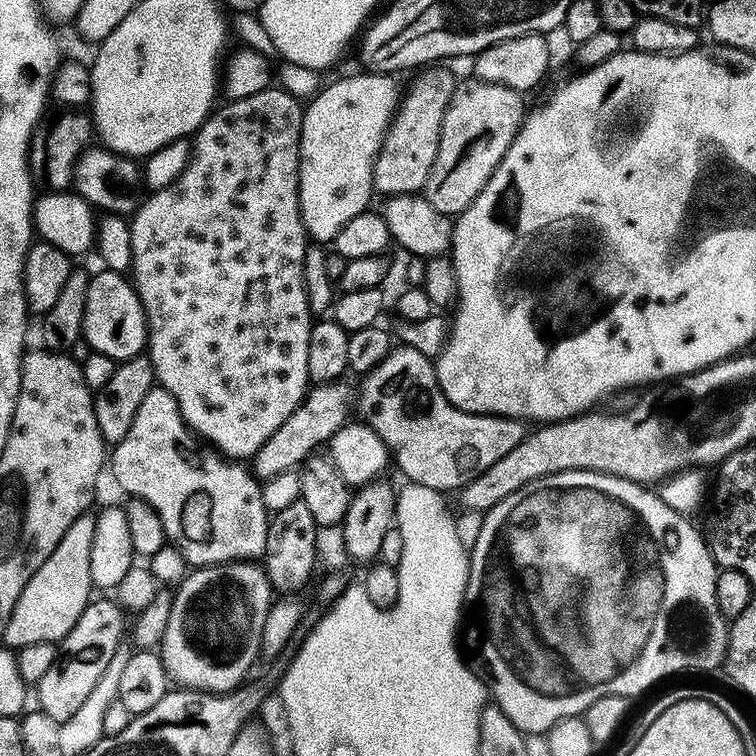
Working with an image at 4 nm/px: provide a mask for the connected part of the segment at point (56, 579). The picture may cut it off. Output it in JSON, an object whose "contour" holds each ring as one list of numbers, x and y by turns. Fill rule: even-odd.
{"contour":[[91,515,79,516,70,526,70,530,62,534,62,542,54,546,50,558,46,558,46,562,38,566,30,582,26,582,6,626,2,629,3,647,19,650,34,646,34,642,56,644,66,634,70,634,74,622,78,622,94,592,90,578,90,542,95,524]]}

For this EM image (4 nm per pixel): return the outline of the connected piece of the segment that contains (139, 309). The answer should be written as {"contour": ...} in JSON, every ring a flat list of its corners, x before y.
{"contour":[[101,270,97,276,93,275,88,281,86,290,86,314,84,315,83,343,89,344,92,352,107,356,114,361,129,360,141,355,148,343,148,319,144,313,142,302,138,298,135,287,127,275]]}

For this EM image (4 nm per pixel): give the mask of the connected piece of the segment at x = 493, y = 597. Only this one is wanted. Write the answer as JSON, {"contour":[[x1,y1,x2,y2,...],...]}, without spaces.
{"contour":[[570,470,523,484,514,490,514,494,489,508,483,517,482,530,478,530,468,562,466,604,469,609,472,607,472,624,476,627,476,645,472,648,470,667,484,681,487,695,500,707,502,714,518,726,520,732,547,734,562,718,581,715,590,702,603,696,618,694,635,698,651,684,675,672,712,672,719,664,721,667,725,663,730,624,721,616,716,605,714,586,718,565,708,551,701,529,697,525,696,529,685,513,666,506,666,502,651,487,601,472]]}

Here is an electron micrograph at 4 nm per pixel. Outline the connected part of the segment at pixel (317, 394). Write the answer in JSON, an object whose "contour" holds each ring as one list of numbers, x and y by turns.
{"contour":[[337,380,335,382,328,382,326,384,317,384,313,385,304,400,298,407,295,408,294,412,290,414,288,418,283,422,282,426,278,428,270,436,266,443,255,453,250,462,250,468,253,472,253,475,259,481,268,480,270,477,273,477,274,474,291,471,296,467,299,467,300,464,304,462,317,448,320,447,339,430,343,424,347,423,349,419,350,404,354,402,354,392,352,392,348,385,344,384,345,381]]}

